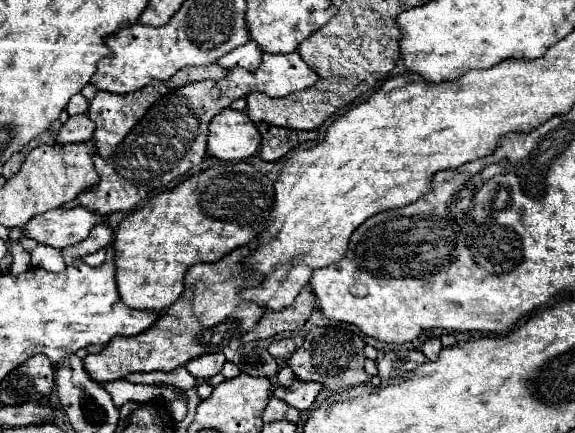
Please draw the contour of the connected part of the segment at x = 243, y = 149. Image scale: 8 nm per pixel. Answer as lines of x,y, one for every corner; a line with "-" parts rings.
226,108
212,118
206,150
210,156
224,162
244,160
254,156
258,146
260,132
256,124
246,116
246,112

